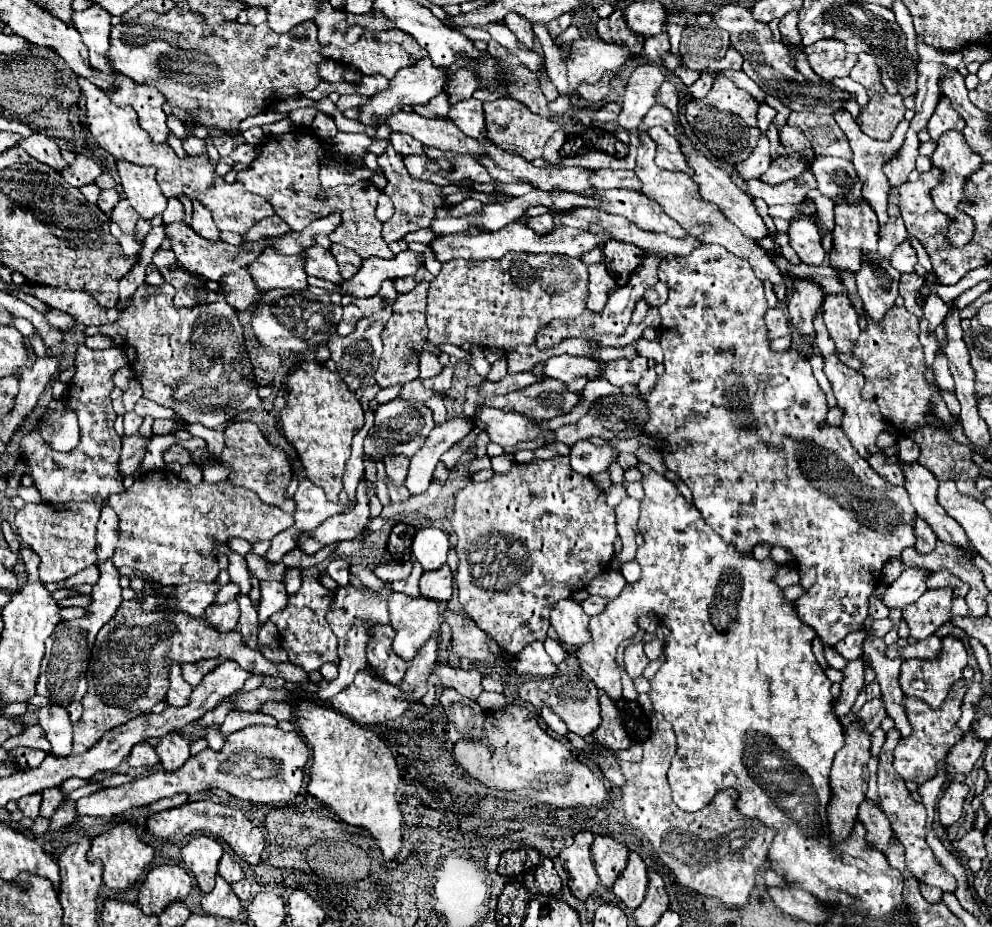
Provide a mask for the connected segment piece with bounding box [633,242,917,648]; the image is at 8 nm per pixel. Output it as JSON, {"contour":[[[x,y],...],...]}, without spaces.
{"contour":[[[703,242],[695,252],[689,256],[669,256],[667,260],[661,260],[659,264],[659,280],[669,286],[669,298],[663,306],[659,306],[661,312],[661,324],[659,326],[659,342],[665,352],[665,374],[657,378],[657,384],[651,392],[643,394],[635,386],[635,396],[639,396],[649,410],[649,418],[643,426],[645,436],[659,438],[663,442],[661,446],[661,456],[663,464],[675,472],[693,492],[693,504],[705,518],[705,522],[727,542],[733,544],[741,553],[753,551],[753,546],[759,542],[769,542],[775,546],[783,546],[791,550],[791,554],[799,562],[801,570],[801,586],[805,588],[805,594],[797,600],[797,612],[801,622],[809,624],[815,628],[819,640],[823,646],[835,646],[841,638],[845,638],[849,632],[857,632],[865,628],[865,618],[867,618],[867,608],[869,608],[869,598],[879,584],[879,574],[881,568],[887,560],[901,556],[903,548],[915,544],[915,534],[913,534],[913,522],[915,522],[915,512],[905,512],[905,506],[909,504],[909,496],[905,486],[895,486],[881,478],[867,460],[863,460],[851,442],[847,440],[845,432],[841,426],[831,426],[827,422],[827,400],[823,390],[819,388],[813,370],[809,366],[809,360],[795,352],[793,348],[785,352],[773,352],[771,342],[767,342],[767,326],[765,326],[765,312],[767,312],[767,300],[765,300],[765,290],[763,282],[755,276],[753,268],[749,266],[747,260],[741,260],[733,254],[729,254],[723,246],[719,244],[707,244]]]}

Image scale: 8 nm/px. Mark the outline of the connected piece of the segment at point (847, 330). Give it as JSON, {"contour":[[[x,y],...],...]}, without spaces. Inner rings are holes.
{"contour":[[[847,294],[825,296],[823,322],[837,350],[843,354],[851,354],[851,348],[855,346],[855,340],[859,336],[859,322],[857,322],[857,312],[851,306]]]}

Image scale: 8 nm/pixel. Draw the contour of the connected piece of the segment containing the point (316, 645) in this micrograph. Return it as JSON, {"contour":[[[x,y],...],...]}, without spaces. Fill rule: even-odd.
{"contour":[[[305,568],[301,570],[301,590],[293,596],[289,596],[289,604],[275,612],[271,616],[271,622],[277,624],[279,634],[283,638],[283,646],[289,654],[289,662],[295,666],[301,666],[303,670],[311,672],[311,670],[319,670],[325,662],[339,662],[337,656],[337,640],[335,634],[331,632],[325,614],[329,608],[329,592],[325,586],[319,584],[317,580],[317,568]]]}

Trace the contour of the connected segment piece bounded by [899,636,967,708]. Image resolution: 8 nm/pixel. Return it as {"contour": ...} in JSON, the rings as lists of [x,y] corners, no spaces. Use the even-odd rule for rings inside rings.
{"contour":[[[945,636],[943,652],[939,652],[939,656],[935,656],[935,660],[905,660],[901,664],[899,686],[905,696],[915,696],[915,698],[927,702],[931,708],[939,708],[945,702],[951,684],[955,680],[963,678],[961,672],[965,666],[967,666],[967,650],[965,650],[963,642],[955,636]]]}

